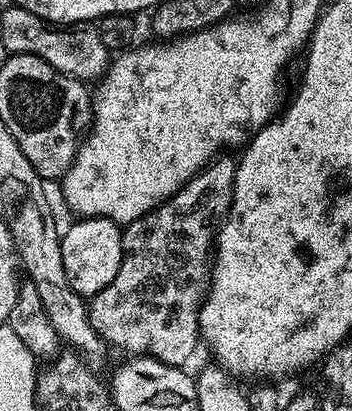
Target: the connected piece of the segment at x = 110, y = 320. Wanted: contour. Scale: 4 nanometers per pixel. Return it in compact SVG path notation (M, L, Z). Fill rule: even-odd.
M222 154L220 157L214 159L213 162L206 163L205 166L202 167L189 182L182 185L170 199L165 200L165 202L158 205L154 211L148 211L143 217L139 217L135 222L128 224L128 226L124 228L124 238L126 240L141 239L141 248L139 248L138 251L131 252L130 255L128 252L121 260L119 273L115 273L115 281L111 285L107 285L107 289L103 289L98 295L92 296L91 322L98 336L101 336L104 340L106 338L109 342L114 343L115 346L122 347L125 351L145 351L141 353L148 353L152 358L162 361L172 360L174 358L172 356L173 351L179 350L180 347L184 345L185 326L189 326L191 329L197 327L197 314L201 312L201 306L205 304L205 296L208 295L214 283L215 223L213 227L213 218L215 218L216 215L221 215L220 217L228 216L229 207L233 204L233 190L235 189L238 160L234 158L234 156L232 159L229 155L232 154Z

